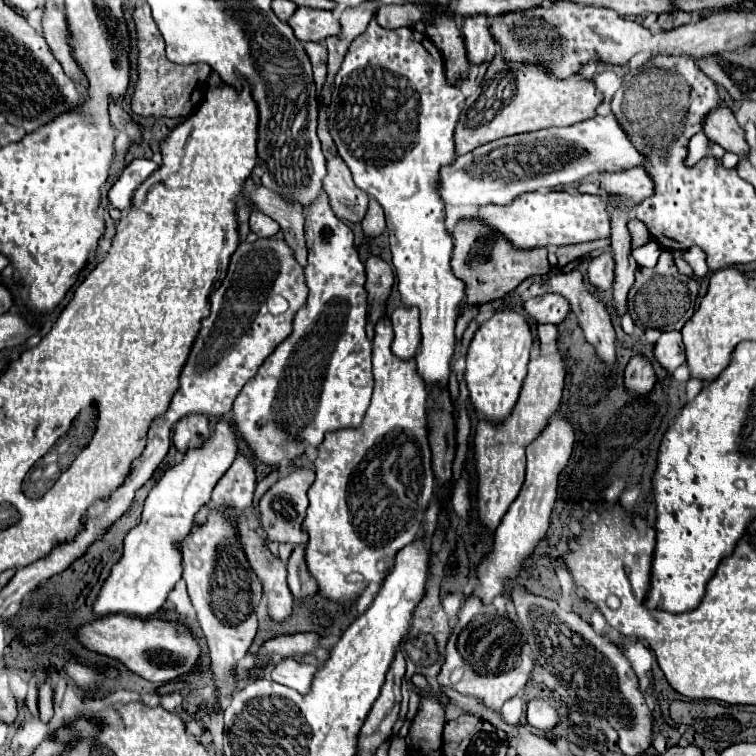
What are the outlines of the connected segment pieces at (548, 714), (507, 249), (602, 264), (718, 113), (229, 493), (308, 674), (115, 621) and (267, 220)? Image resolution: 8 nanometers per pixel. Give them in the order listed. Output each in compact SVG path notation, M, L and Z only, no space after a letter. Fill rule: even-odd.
M532 699L528 703L528 723L542 731L550 731L558 723L554 705L544 699Z
M466 219L458 221L454 237L456 245L452 253L452 271L466 283L466 303L482 305L500 299L516 289L524 279L550 271L548 251L544 247L540 247L538 251L514 251L514 247L506 245L506 239L502 239L500 235L488 235L488 231L474 227L474 223L466 223Z
M602 253L594 257L588 265L588 281L598 291L608 291L614 281L614 259L612 253Z
M728 107L712 109L702 121L702 131L708 135L708 139L714 139L730 153L736 153L736 155L748 153L744 129L738 125L732 109Z
M236 457L230 469L216 483L212 491L212 505L244 511L252 505L254 487L256 487L254 461L248 457Z
M284 659L284 661L278 661L278 663L272 667L272 673L268 671L268 675L270 675L276 683L282 683L282 685L292 687L292 689L296 689L298 693L306 695L306 693L310 693L312 679L314 679L316 671L318 671L316 665L304 665L304 663L298 663L298 661L294 661L294 659Z
M106 615L90 625L84 625L78 629L78 639L84 647L90 651L108 655L112 659L122 661L130 671L138 673L146 681L152 683L170 683L186 673L190 673L196 667L200 647L190 635L190 629L180 625L180 623L168 623L160 619L138 619L138 617L128 617L128 615Z
M260 211L250 213L250 231L256 233L258 237L274 237L278 229L280 227L272 217L268 217L268 215L260 213Z

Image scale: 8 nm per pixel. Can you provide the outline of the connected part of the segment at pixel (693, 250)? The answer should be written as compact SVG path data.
M690 247L688 251L684 251L684 261L694 269L694 273L698 277L704 277L708 273L708 267L706 267L706 255L700 247Z

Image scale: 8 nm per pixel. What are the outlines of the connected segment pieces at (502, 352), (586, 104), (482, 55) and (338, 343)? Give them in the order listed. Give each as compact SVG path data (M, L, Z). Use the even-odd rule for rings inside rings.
M516 311L494 313L476 333L466 355L464 381L470 391L474 411L488 423L502 423L514 409L522 381L526 377L532 331L528 321Z
M498 55L494 65L488 67L478 89L464 101L464 109L454 131L456 155L464 155L466 151L498 137L538 131L550 125L578 123L594 115L594 109L602 101L604 97L594 89L592 81L584 81L578 75L558 81L546 71L540 71L540 67L510 67Z
M478 15L478 19L464 19L462 35L470 65L488 63L496 55L494 39L490 39L488 19L484 15Z
M322 191L322 195L318 197L318 203L312 203L308 209L306 209L306 225L304 225L304 231L306 231L306 247L308 247L308 263L304 267L304 275L306 275L306 285L308 285L308 301L306 301L306 307L302 307L296 317L294 317L294 323L292 323L292 333L286 337L286 341L282 341L274 353L262 363L262 367L258 369L256 377L250 379L250 383L246 383L242 387L242 391L238 393L238 399L234 401L232 405L232 425L234 425L234 431L248 443L248 447L252 449L254 453L254 459L264 463L264 465L280 465L282 461L292 461L292 459L298 459L300 455L306 453L308 447L318 447L324 439L324 435L328 431L338 431L338 429L358 429L362 425L362 419L366 415L366 409L370 405L370 395L372 395L372 363L370 363L370 355L372 355L372 341L366 337L366 313L368 313L368 293L366 293L366 271L364 271L364 265L360 263L358 259L358 253L354 249L354 235L352 235L352 229L342 223L332 211L330 211L330 205L328 205L328 199L326 199L326 193Z

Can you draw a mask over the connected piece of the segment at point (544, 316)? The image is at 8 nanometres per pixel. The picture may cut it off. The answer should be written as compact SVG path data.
M540 295L540 297L530 297L528 301L524 301L524 311L538 323L560 323L568 311L570 305L566 303L566 299L562 295Z

